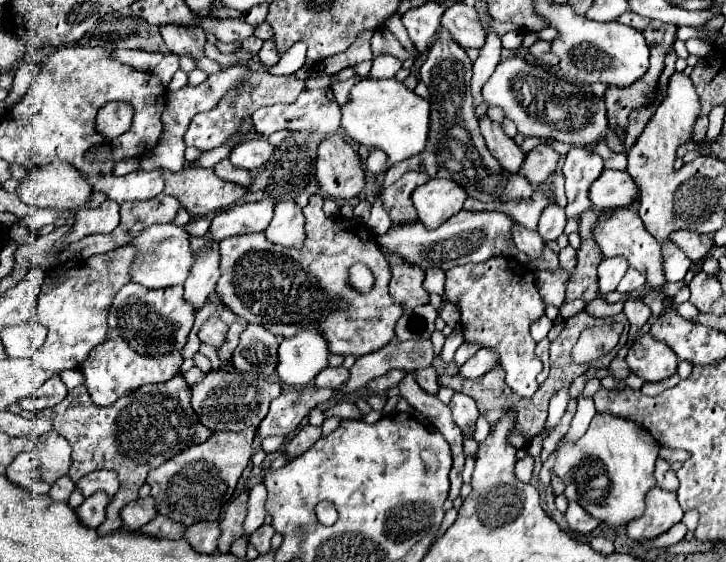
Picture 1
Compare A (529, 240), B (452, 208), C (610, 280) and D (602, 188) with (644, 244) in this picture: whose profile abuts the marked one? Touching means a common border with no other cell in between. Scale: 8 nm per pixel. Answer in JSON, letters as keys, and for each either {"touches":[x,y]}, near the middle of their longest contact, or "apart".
{"A":"apart","B":"apart","C":{"touches":[619,256]},"D":{"touches":[616,208]}}

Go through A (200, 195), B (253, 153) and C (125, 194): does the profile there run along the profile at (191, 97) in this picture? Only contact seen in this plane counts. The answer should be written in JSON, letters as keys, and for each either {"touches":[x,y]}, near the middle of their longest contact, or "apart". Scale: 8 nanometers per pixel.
{"A":{"touches":[175,171]},"B":"apart","C":{"touches":[149,169]}}

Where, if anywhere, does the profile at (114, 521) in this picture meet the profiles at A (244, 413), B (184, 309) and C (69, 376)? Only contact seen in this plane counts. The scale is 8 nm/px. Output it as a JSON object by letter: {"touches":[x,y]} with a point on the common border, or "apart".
{"A":{"touches":[196,414]},"B":{"touches":[125,393]},"C":{"touches":[75,387]}}

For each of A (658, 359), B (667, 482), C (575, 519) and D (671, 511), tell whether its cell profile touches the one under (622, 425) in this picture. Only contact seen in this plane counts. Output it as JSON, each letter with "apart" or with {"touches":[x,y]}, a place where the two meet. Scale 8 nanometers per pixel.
{"A":"apart","B":{"touches":[653,471]},"C":{"touches":[585,510]},"D":{"touches":[644,506]}}

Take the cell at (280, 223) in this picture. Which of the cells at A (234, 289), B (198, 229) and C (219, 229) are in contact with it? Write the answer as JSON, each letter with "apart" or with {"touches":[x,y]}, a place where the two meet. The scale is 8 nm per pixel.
{"A":{"touches":[286,246]},"B":"apart","C":{"touches":[272,217]}}

